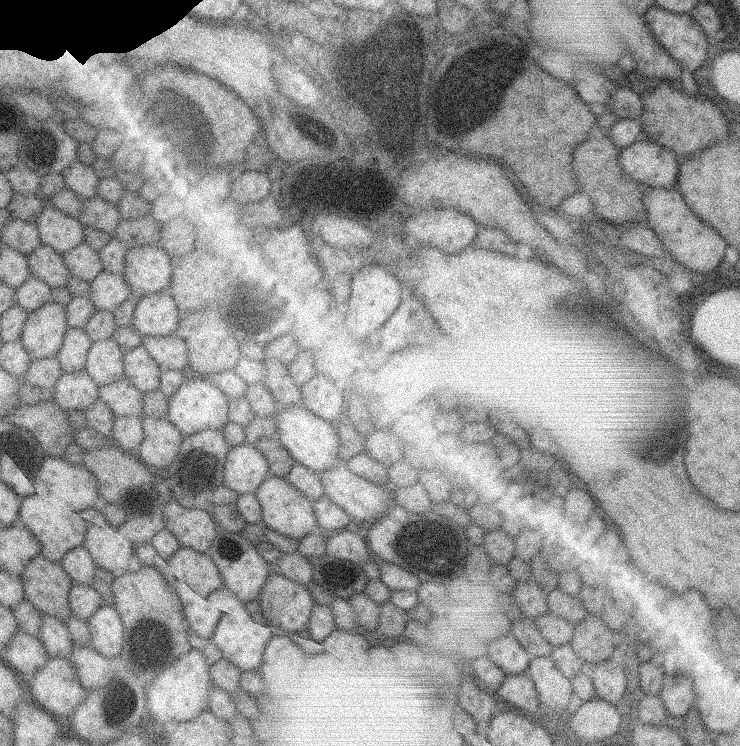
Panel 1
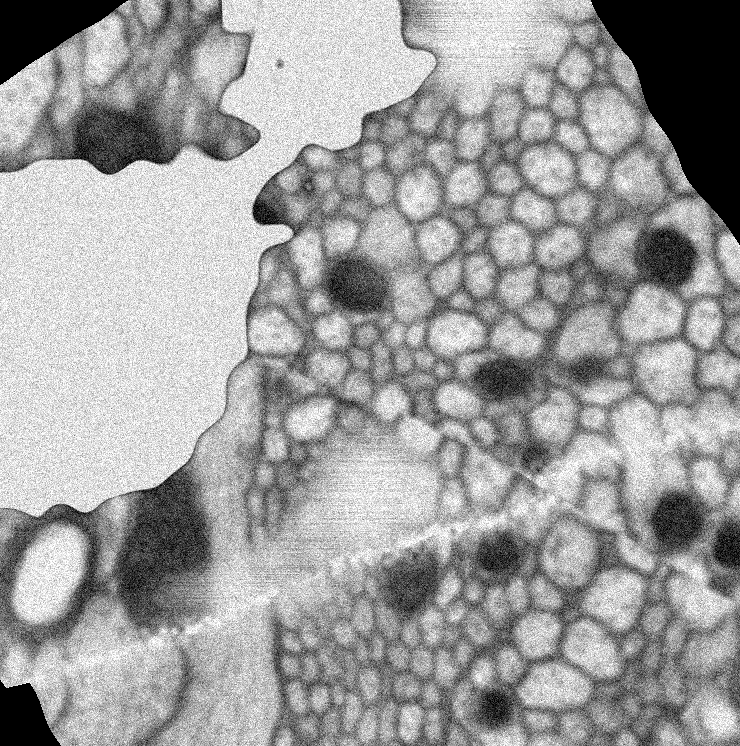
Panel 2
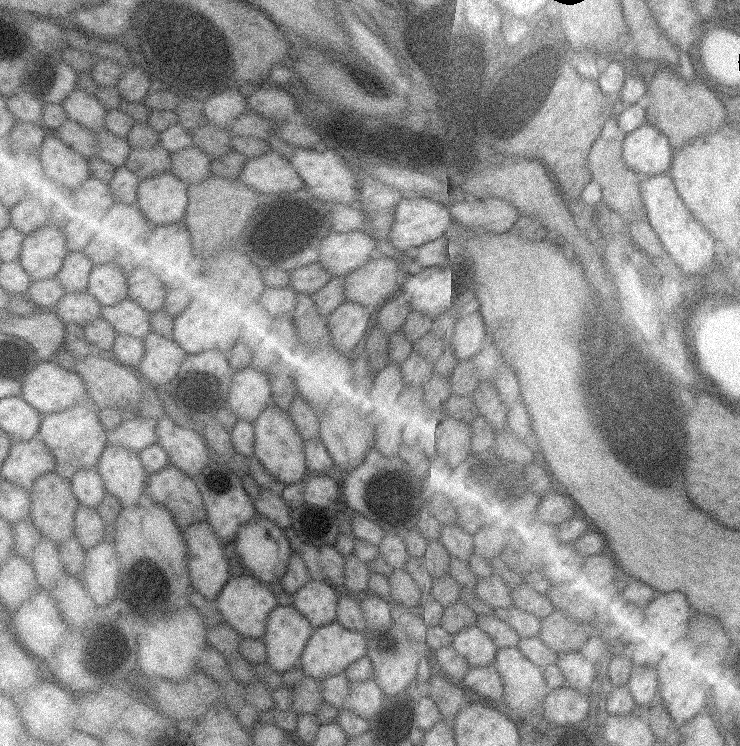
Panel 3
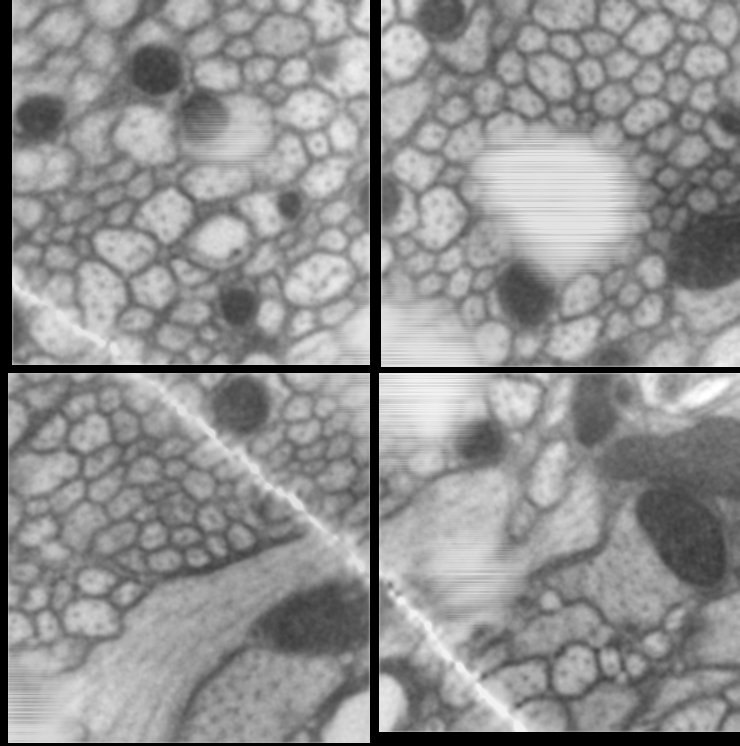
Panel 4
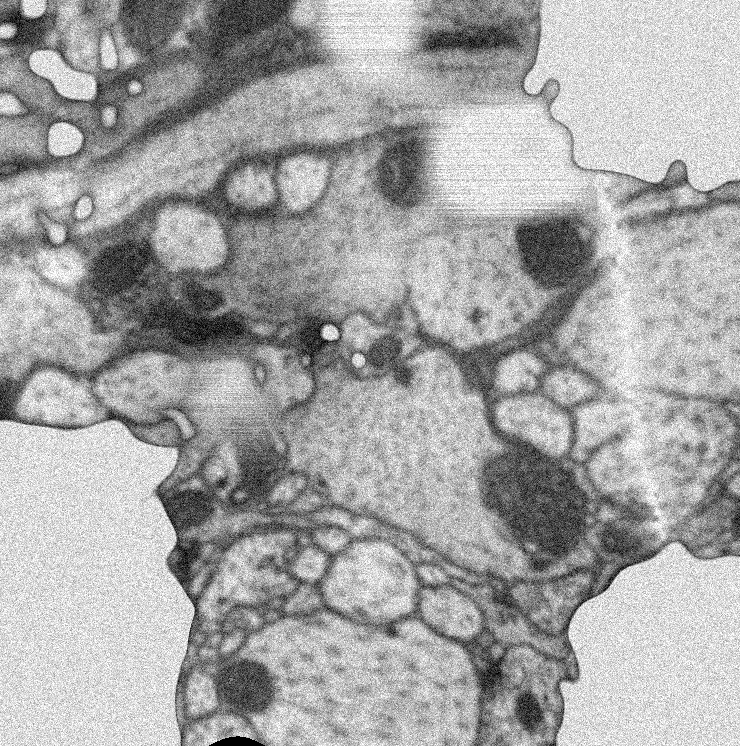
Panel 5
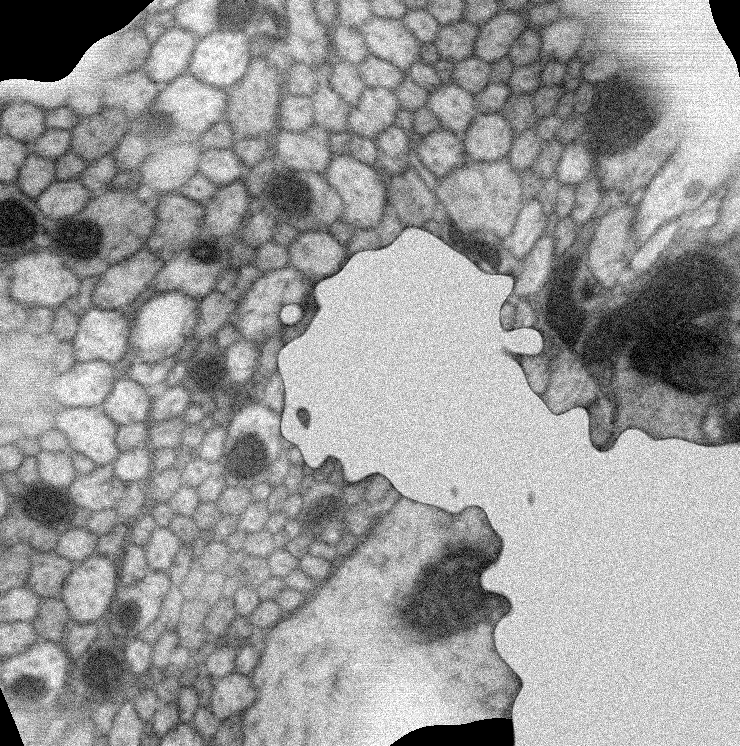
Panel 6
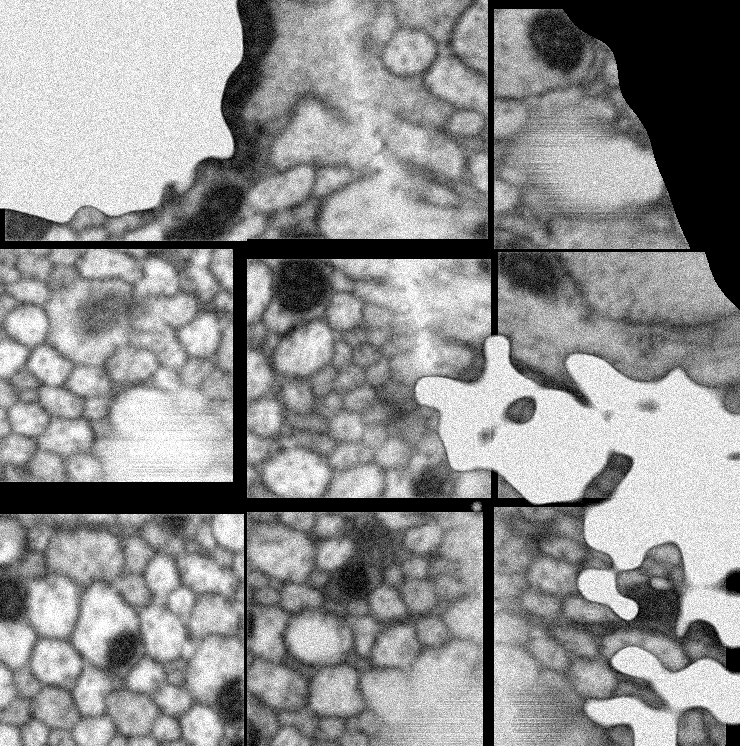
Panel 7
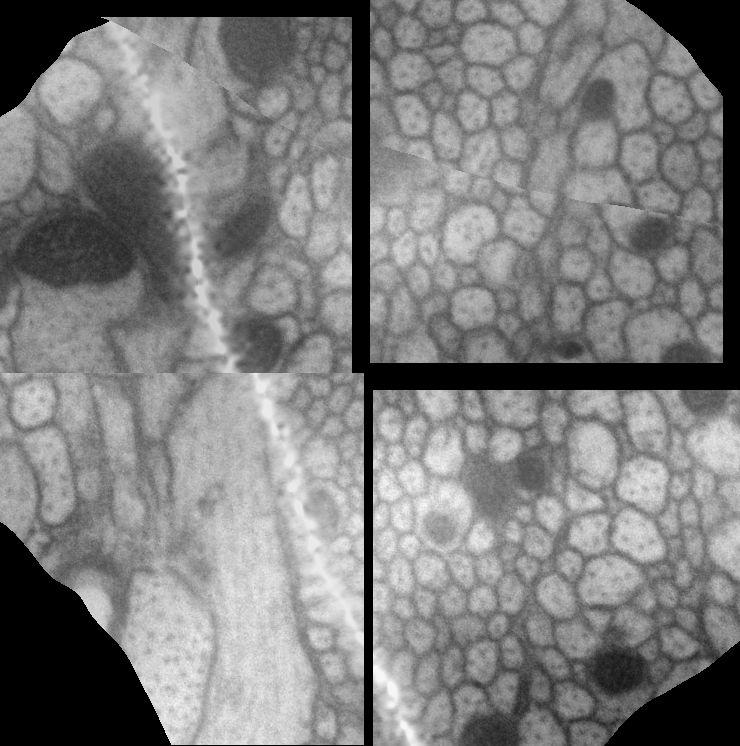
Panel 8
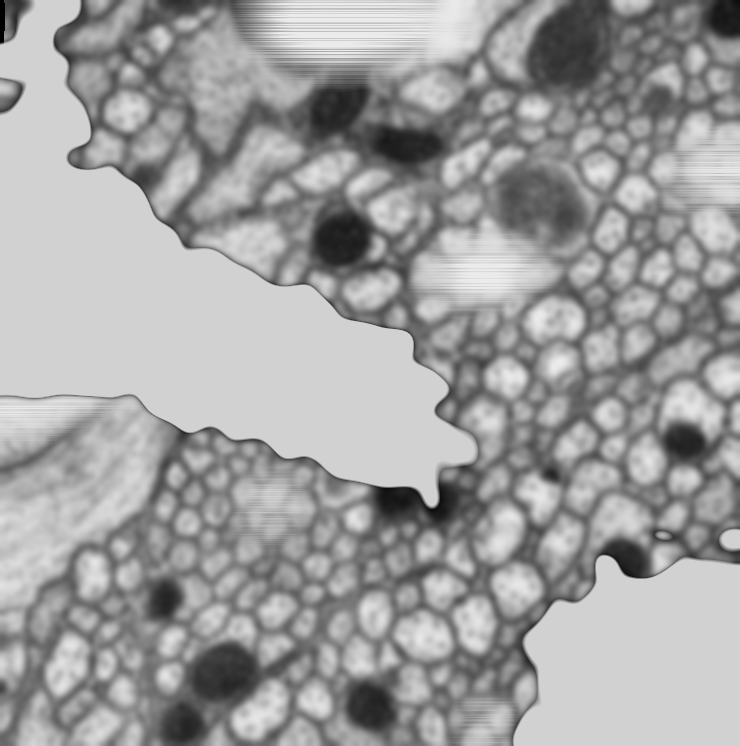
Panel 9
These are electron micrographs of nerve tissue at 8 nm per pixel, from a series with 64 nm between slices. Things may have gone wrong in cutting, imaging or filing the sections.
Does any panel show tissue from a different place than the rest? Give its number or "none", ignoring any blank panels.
5

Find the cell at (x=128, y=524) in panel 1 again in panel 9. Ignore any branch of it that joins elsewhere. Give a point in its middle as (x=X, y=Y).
(x=608, y=414)

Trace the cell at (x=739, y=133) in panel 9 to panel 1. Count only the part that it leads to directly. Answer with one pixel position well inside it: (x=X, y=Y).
(x=22, y=236)

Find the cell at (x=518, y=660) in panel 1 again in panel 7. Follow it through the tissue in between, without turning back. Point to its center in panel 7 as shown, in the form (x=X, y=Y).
(x=554, y=576)

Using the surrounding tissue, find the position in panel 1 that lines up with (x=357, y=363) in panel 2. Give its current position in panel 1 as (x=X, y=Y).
(x=307, y=371)

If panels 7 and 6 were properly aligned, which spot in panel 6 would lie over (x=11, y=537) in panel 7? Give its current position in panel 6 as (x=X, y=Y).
(x=308, y=50)

